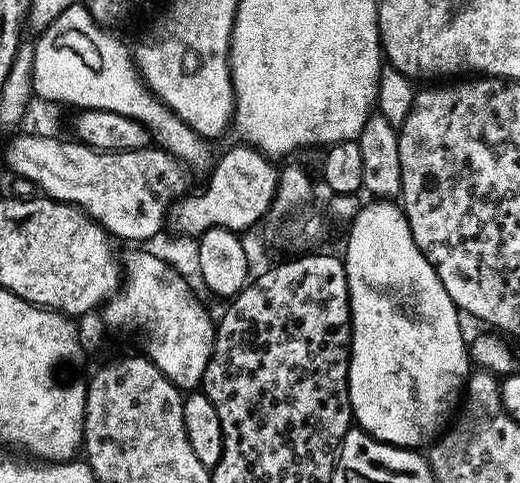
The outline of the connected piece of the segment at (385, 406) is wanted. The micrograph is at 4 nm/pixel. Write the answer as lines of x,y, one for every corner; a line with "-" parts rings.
370,200
359,209
354,221
349,223
346,234
346,279
350,293
350,413
353,421
378,442
387,442
390,446
403,448
422,448
433,443
443,433
444,427
451,421
452,415
459,409
460,399
466,389
466,379
472,373
472,359
468,353
468,338
462,335
462,326
458,323
460,311
454,305
440,276
432,268
430,261
420,252
412,236
412,228
406,219
406,211
394,200

